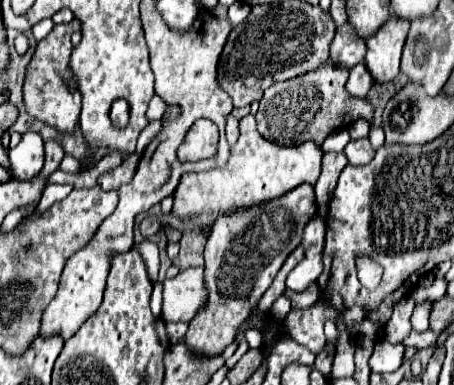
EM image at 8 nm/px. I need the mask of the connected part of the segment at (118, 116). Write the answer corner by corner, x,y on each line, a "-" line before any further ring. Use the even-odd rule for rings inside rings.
116,100
112,104
110,118
112,118
112,124
118,126
118,128
128,126
128,120
130,120
130,106
128,106
128,102
126,100

